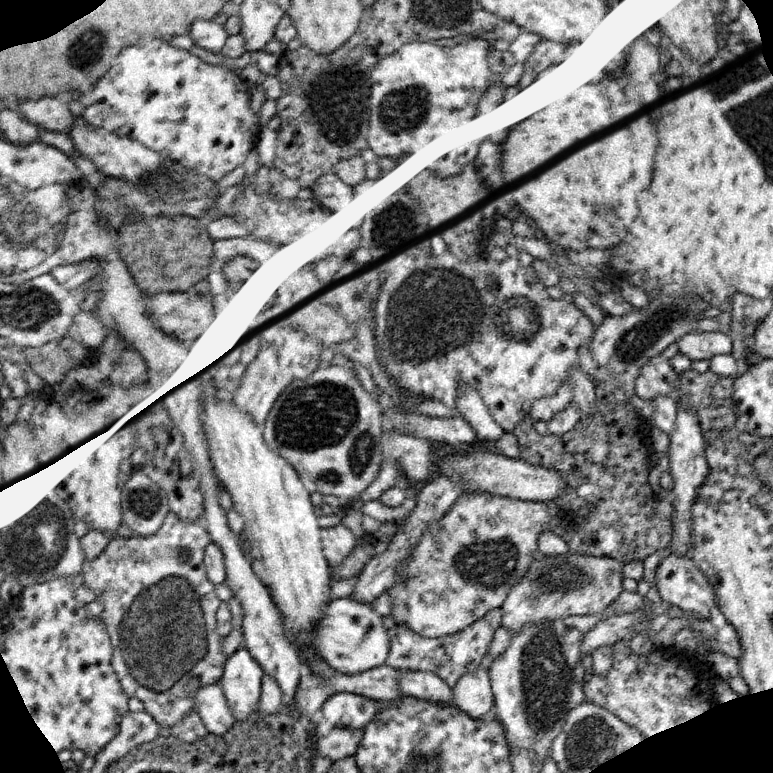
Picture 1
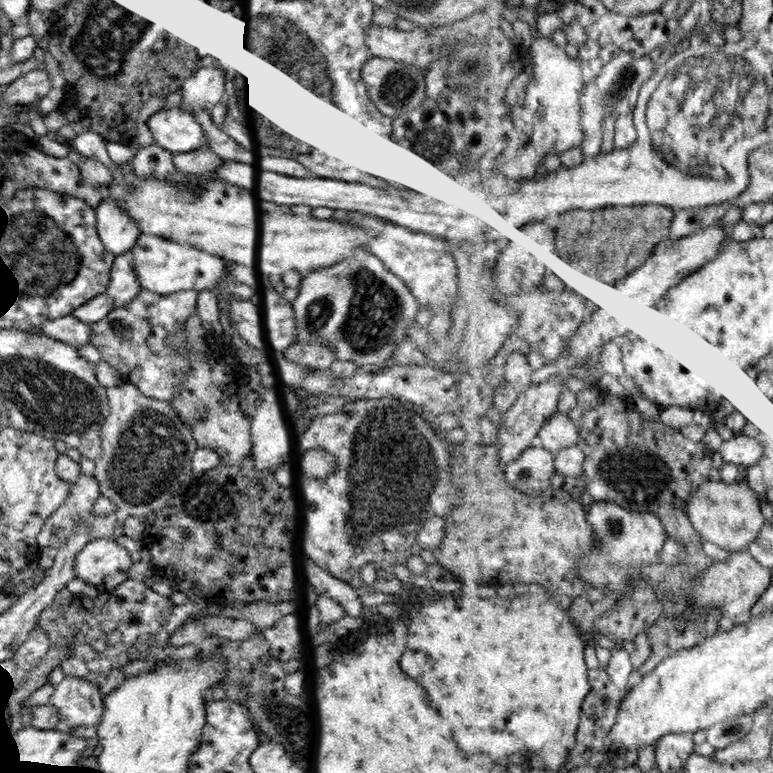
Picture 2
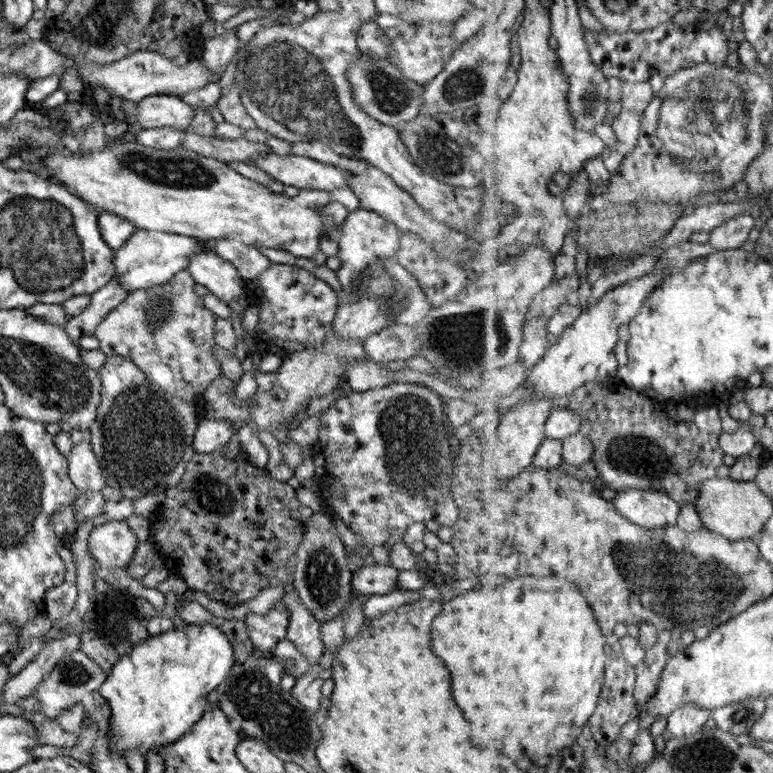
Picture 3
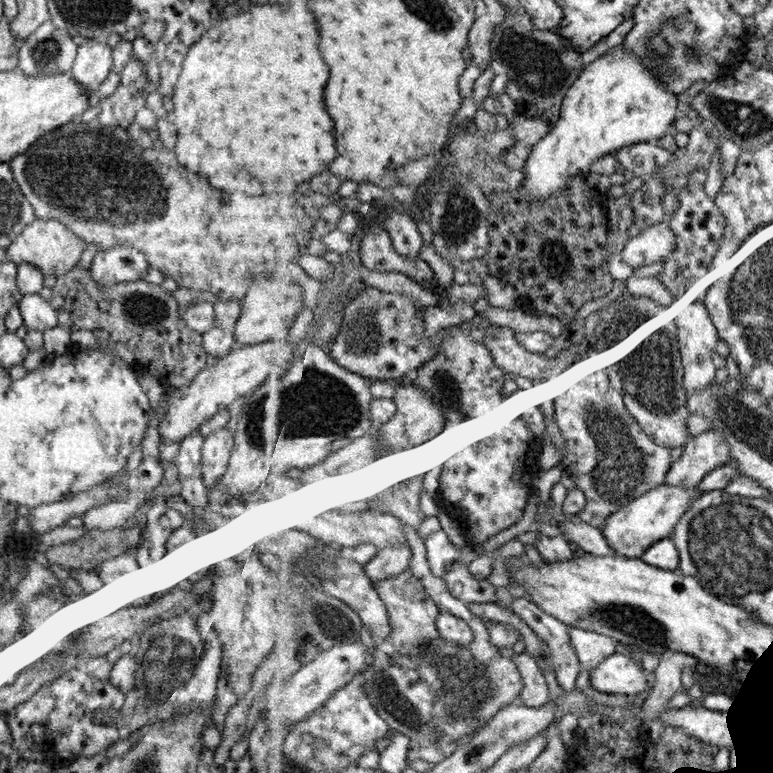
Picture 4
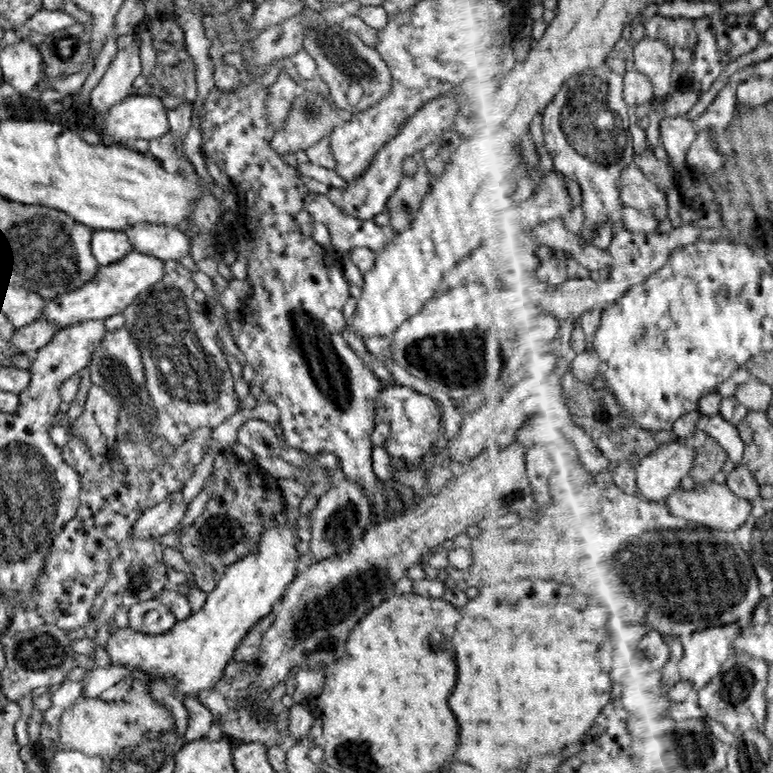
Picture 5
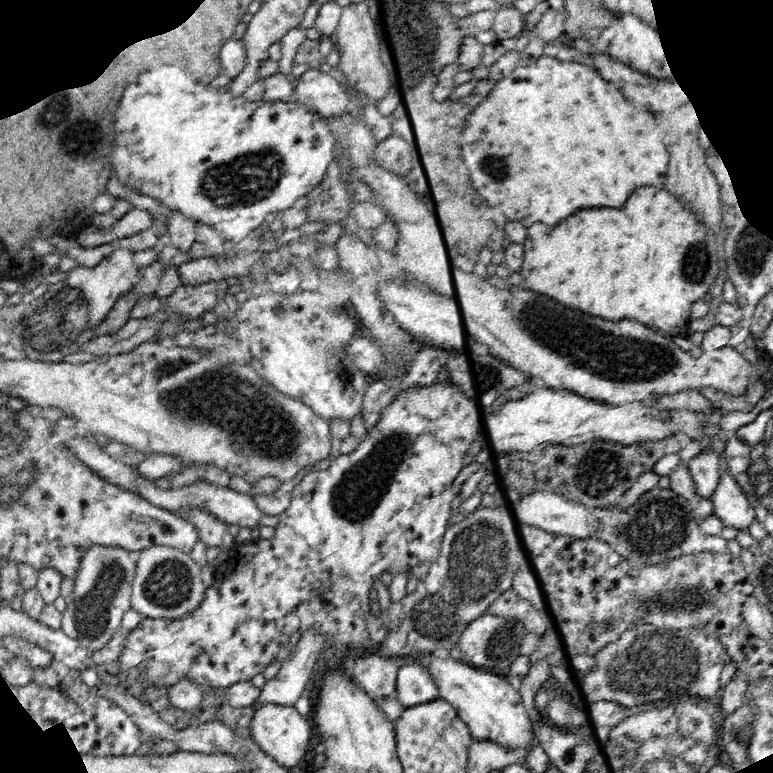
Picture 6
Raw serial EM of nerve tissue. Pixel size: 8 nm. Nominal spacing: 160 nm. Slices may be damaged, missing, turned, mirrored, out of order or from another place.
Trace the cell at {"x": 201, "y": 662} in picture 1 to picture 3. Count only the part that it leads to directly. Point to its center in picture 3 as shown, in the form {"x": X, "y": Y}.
{"x": 292, "y": 79}

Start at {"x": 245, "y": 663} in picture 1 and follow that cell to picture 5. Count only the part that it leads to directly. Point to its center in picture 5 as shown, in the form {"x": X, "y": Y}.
{"x": 137, "y": 117}

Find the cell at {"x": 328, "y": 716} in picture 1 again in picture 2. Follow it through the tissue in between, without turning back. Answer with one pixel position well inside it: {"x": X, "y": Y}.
{"x": 118, "y": 231}

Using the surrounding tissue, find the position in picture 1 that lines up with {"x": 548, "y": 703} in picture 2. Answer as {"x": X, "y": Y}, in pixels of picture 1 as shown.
{"x": 598, "y": 116}

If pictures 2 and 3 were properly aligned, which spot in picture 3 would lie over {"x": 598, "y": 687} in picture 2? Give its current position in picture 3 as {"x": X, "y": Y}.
{"x": 612, "y": 677}

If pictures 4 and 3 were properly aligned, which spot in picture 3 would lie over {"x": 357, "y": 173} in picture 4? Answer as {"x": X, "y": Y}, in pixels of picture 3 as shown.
{"x": 420, "y": 601}

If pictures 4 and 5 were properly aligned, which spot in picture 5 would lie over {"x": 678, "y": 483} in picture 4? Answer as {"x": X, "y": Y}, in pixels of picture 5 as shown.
{"x": 103, "y": 314}

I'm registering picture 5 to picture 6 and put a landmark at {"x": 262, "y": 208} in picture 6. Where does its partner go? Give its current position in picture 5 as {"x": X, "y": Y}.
{"x": 602, "y": 354}

